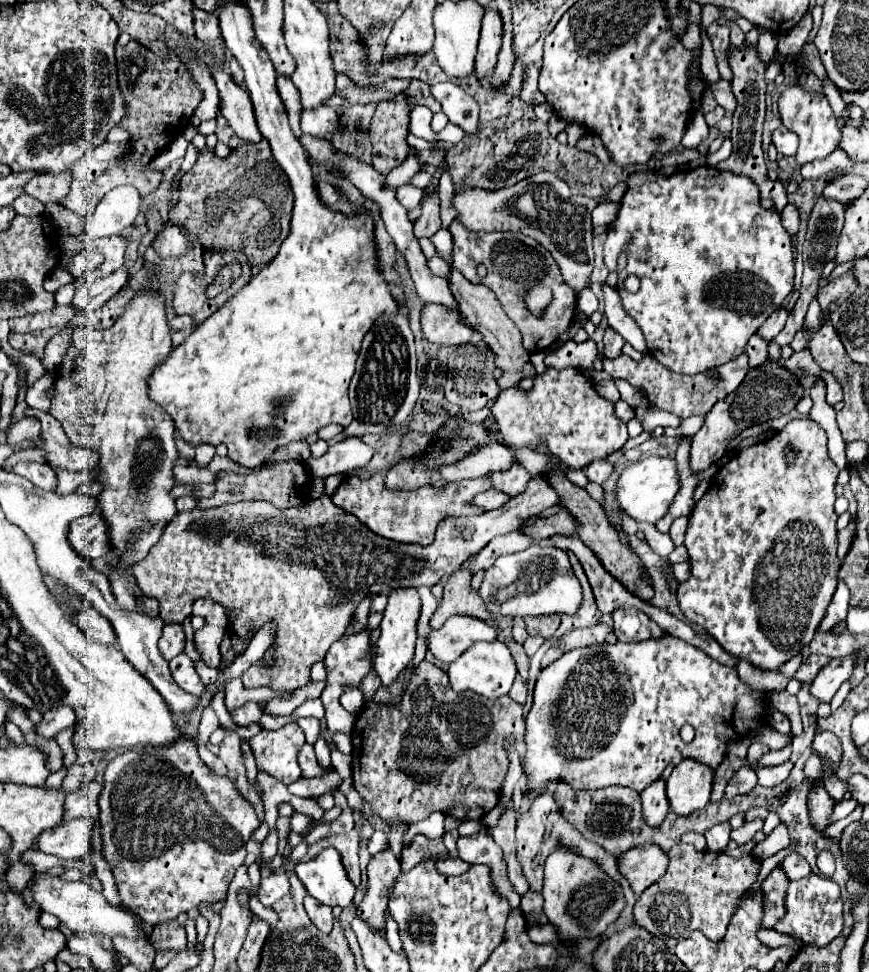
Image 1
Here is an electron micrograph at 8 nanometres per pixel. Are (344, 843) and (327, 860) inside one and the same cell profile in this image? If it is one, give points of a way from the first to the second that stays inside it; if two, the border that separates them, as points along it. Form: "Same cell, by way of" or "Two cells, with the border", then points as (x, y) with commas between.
Two cells, with the border (301, 861), (314, 860), (314, 857), (319, 856), (323, 850), (334, 848), (345, 867), (346, 877), (349, 877), (349, 880), (356, 887)

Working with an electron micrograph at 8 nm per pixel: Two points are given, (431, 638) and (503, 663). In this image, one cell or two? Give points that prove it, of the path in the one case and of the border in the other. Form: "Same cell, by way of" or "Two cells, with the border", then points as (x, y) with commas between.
Two cells, with the border (449, 665), (457, 660), (465, 650), (472, 647), (474, 643), (478, 641), (494, 642), (496, 639)

